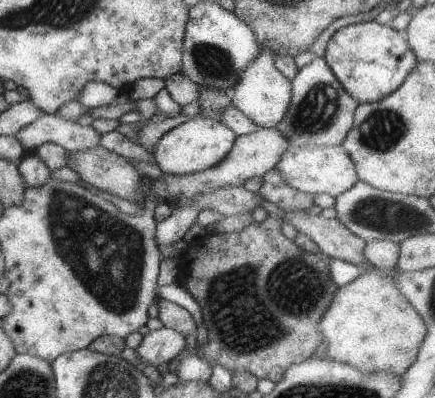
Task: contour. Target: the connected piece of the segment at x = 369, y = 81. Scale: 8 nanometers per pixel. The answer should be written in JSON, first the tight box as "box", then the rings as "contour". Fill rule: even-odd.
{"box":[324,19,418,103],"contour":[[[376,19],[341,27],[328,41],[324,58],[345,91],[361,103],[381,101],[390,93],[397,91],[418,62],[413,49],[409,47],[405,33],[395,30],[391,25],[377,23]]]}

